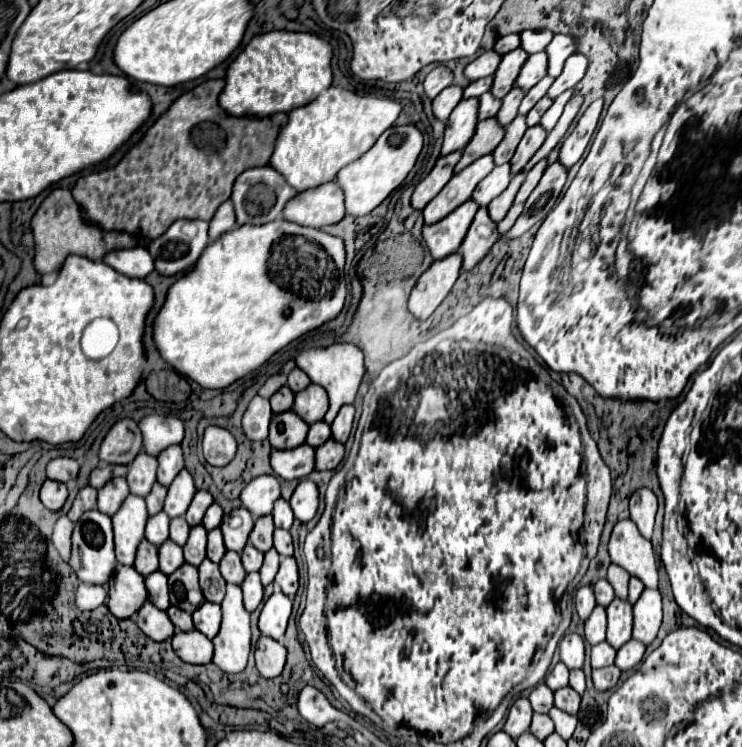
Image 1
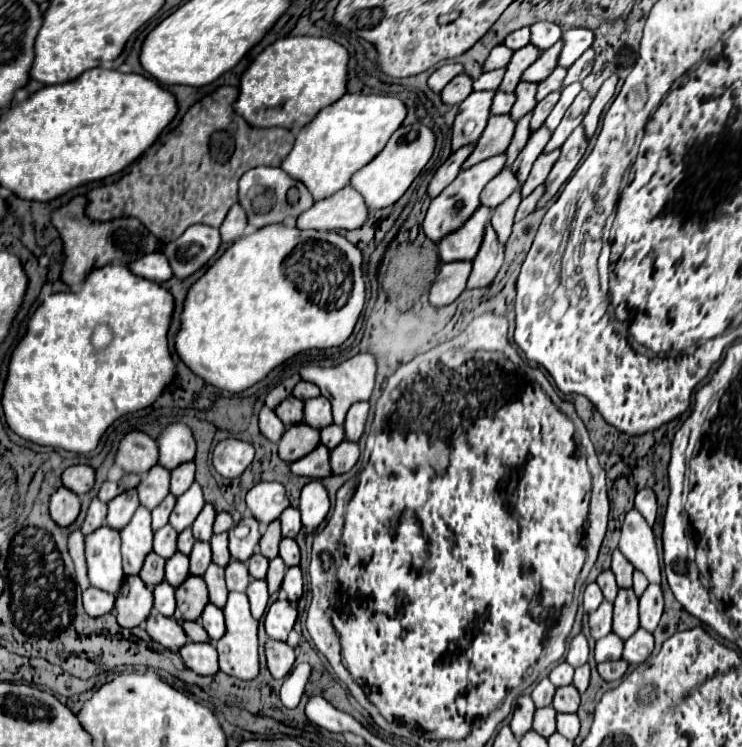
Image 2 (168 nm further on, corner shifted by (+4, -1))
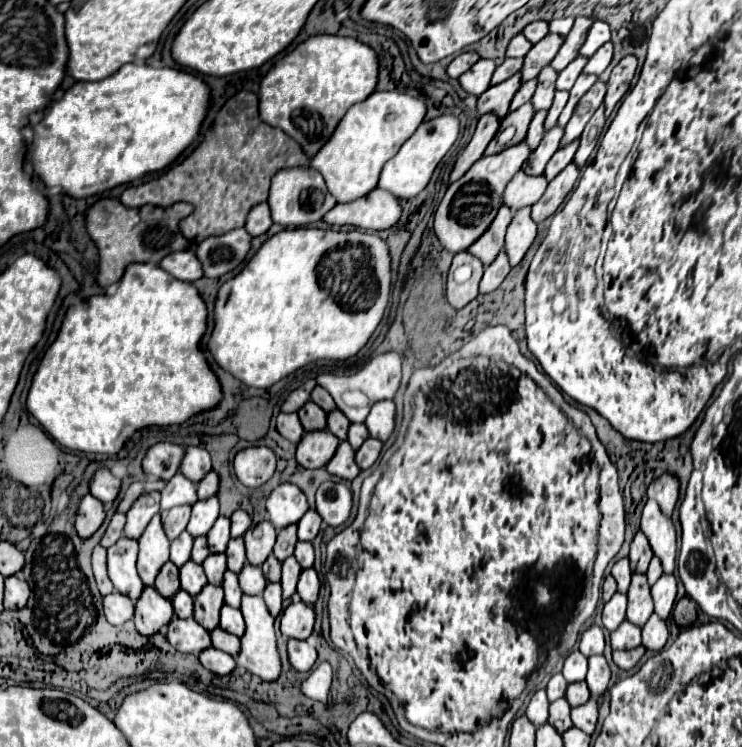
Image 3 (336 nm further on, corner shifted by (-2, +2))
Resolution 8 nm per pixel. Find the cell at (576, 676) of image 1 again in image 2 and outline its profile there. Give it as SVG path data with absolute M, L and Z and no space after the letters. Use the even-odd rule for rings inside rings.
M590 665L578 667L576 673L574 673L574 683L572 683L572 685L574 685L580 693L584 693L586 687L588 687L588 681L590 681Z

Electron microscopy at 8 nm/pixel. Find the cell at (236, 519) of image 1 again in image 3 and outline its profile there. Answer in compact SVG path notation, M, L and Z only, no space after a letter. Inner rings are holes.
M264 520L248 530L248 534L244 536L244 542L246 542L248 562L254 566L262 566L266 558L272 554L272 548L276 542L276 528Z

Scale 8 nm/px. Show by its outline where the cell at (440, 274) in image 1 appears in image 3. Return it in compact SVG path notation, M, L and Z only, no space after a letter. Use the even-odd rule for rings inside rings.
M460 252L454 256L447 277L446 298L456 310L464 308L478 296L482 272L482 262L472 254Z

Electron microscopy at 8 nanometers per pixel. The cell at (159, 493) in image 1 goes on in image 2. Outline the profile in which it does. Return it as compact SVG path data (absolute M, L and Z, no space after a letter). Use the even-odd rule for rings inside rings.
M168 495L156 509L152 509L152 529L160 529L160 525L168 523L168 515L170 515L174 503L176 503L176 497Z

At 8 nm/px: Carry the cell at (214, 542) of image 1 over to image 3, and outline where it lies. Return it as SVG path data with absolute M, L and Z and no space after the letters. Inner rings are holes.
M234 538L230 540L230 546L226 550L226 556L228 556L228 570L238 574L244 564L246 564L246 548L244 548L244 540L242 538Z

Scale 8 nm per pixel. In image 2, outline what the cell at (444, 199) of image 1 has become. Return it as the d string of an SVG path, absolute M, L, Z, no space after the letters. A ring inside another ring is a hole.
M496 155L492 159L484 159L482 163L476 163L474 167L470 167L466 171L460 171L458 177L452 181L452 185L448 185L436 199L432 199L432 203L426 211L426 219L422 223L426 237L432 241L438 241L440 237L444 237L444 233L458 229L474 213L474 209L480 205L480 191L484 189L484 185L496 173L500 173L502 167L504 167L504 155Z

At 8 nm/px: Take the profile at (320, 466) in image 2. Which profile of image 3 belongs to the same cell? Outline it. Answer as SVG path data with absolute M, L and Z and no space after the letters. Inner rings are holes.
M340 442L334 458L328 462L326 470L338 478L344 478L344 480L354 480L358 474L360 474L360 468L354 460L354 454L356 450L348 444L348 442Z

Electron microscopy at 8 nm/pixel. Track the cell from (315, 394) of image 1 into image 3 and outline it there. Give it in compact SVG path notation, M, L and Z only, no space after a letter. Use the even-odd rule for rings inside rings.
M334 410L328 414L328 430L338 438L338 440L346 440L346 434L348 434L348 418L340 412L340 410Z

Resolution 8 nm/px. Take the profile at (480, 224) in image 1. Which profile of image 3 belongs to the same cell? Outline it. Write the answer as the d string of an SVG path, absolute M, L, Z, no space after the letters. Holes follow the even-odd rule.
M502 250L502 254L498 254L498 258L490 266L486 266L484 278L480 282L480 292L482 294L494 292L504 282L504 278L508 276L508 272L510 272L510 264L508 264L508 258L506 258L506 254Z

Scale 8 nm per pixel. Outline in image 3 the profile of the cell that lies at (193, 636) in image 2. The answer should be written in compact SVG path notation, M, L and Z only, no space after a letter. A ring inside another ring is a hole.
M216 628L210 632L212 636L212 646L222 650L222 652L228 652L232 656L238 656L240 654L240 638L222 630L222 628Z

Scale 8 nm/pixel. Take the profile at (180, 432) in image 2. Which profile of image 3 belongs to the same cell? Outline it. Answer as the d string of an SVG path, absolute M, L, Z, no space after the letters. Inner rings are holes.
M188 446L186 448L186 458L182 460L182 474L192 480L194 484L198 484L208 472L212 470L210 464L210 454L204 448L196 448L196 446Z

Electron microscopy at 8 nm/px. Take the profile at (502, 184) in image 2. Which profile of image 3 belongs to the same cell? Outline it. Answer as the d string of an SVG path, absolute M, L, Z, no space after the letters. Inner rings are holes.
M520 170L516 178L510 180L510 186L506 186L504 204L514 212L524 206L532 206L542 198L542 194L546 192L546 186L548 186L546 176L528 176Z

